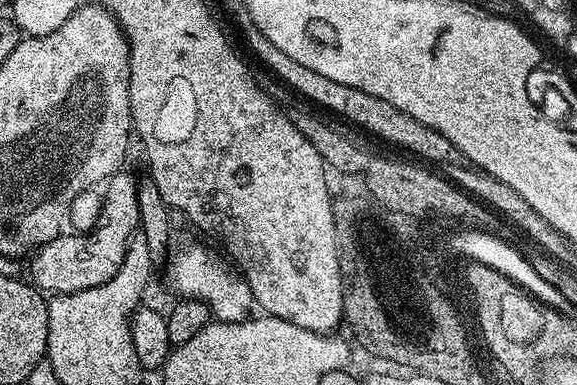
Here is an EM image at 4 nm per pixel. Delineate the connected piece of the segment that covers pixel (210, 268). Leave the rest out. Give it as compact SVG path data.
M195 246L173 254L168 257L167 266L167 280L171 287L183 293L184 297L206 303L218 321L240 322L246 319L247 308L251 306L250 290L234 267Z

